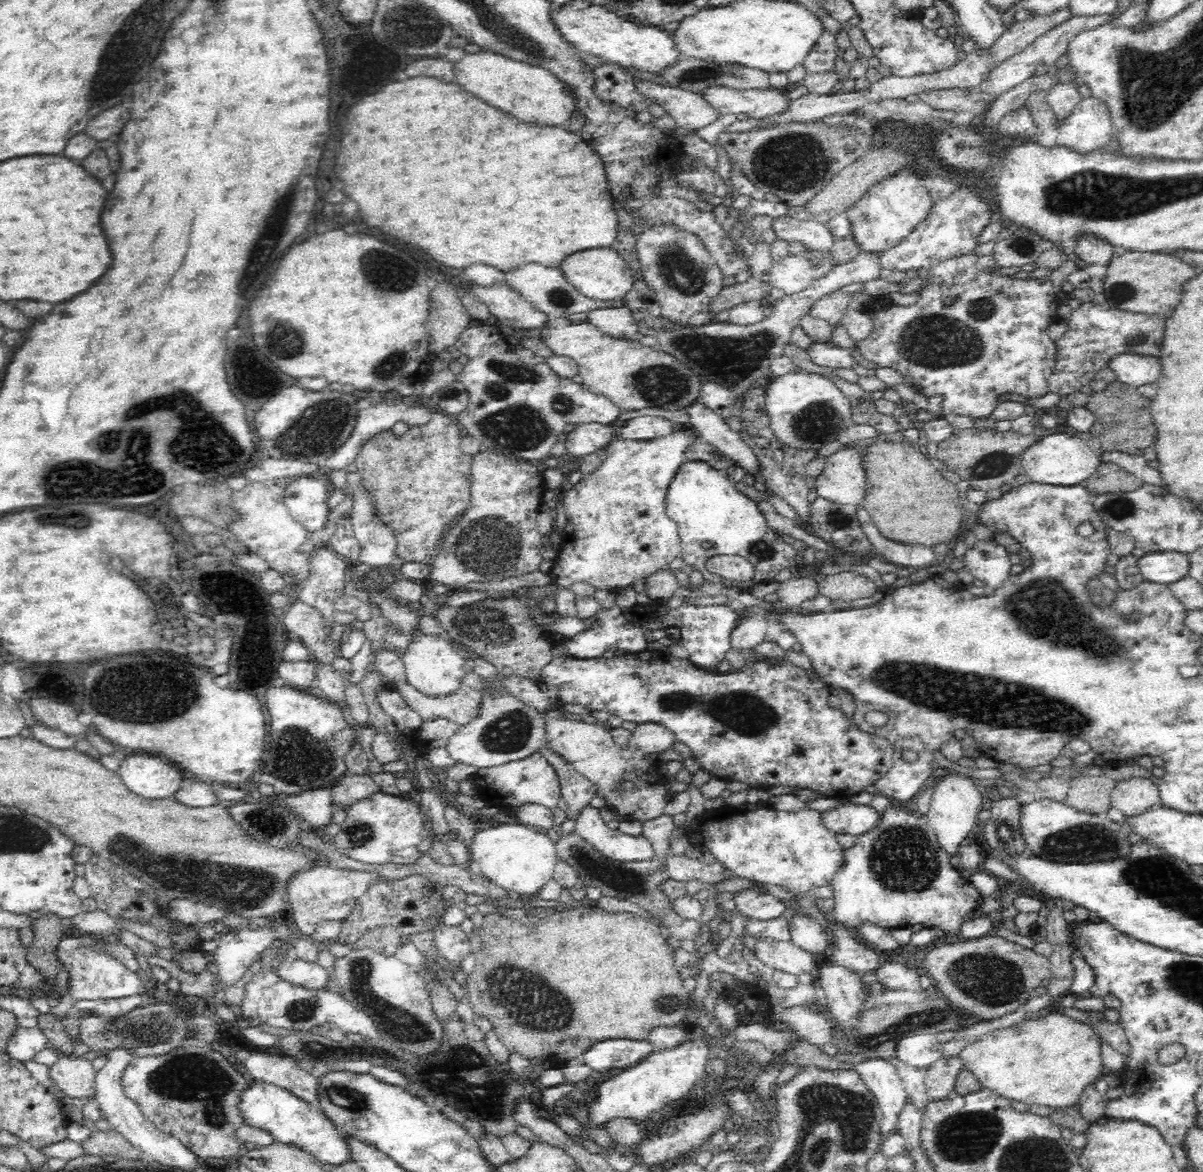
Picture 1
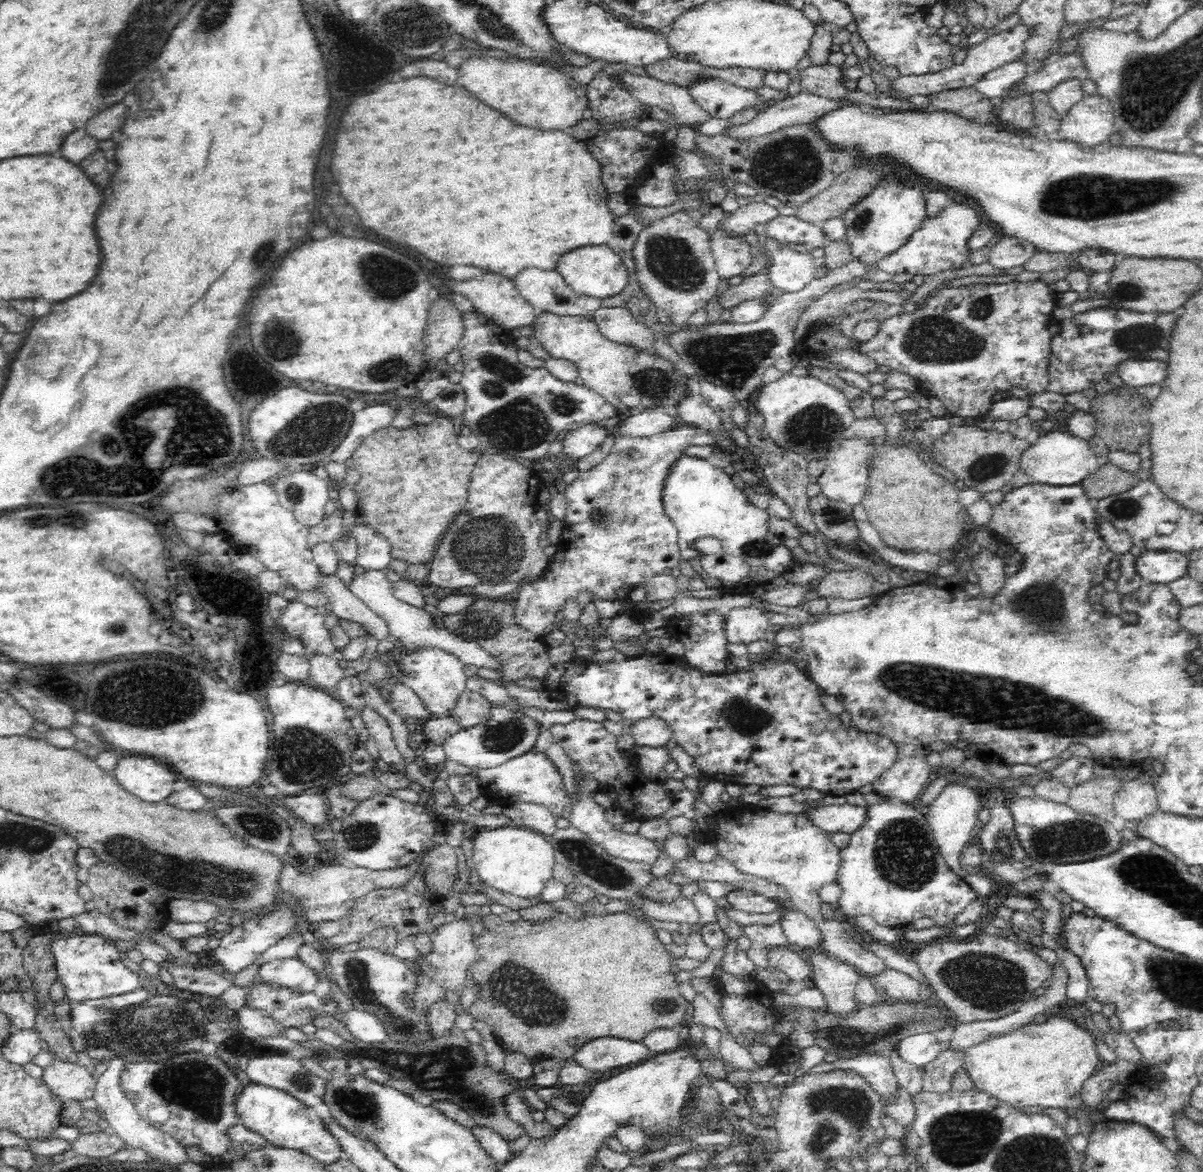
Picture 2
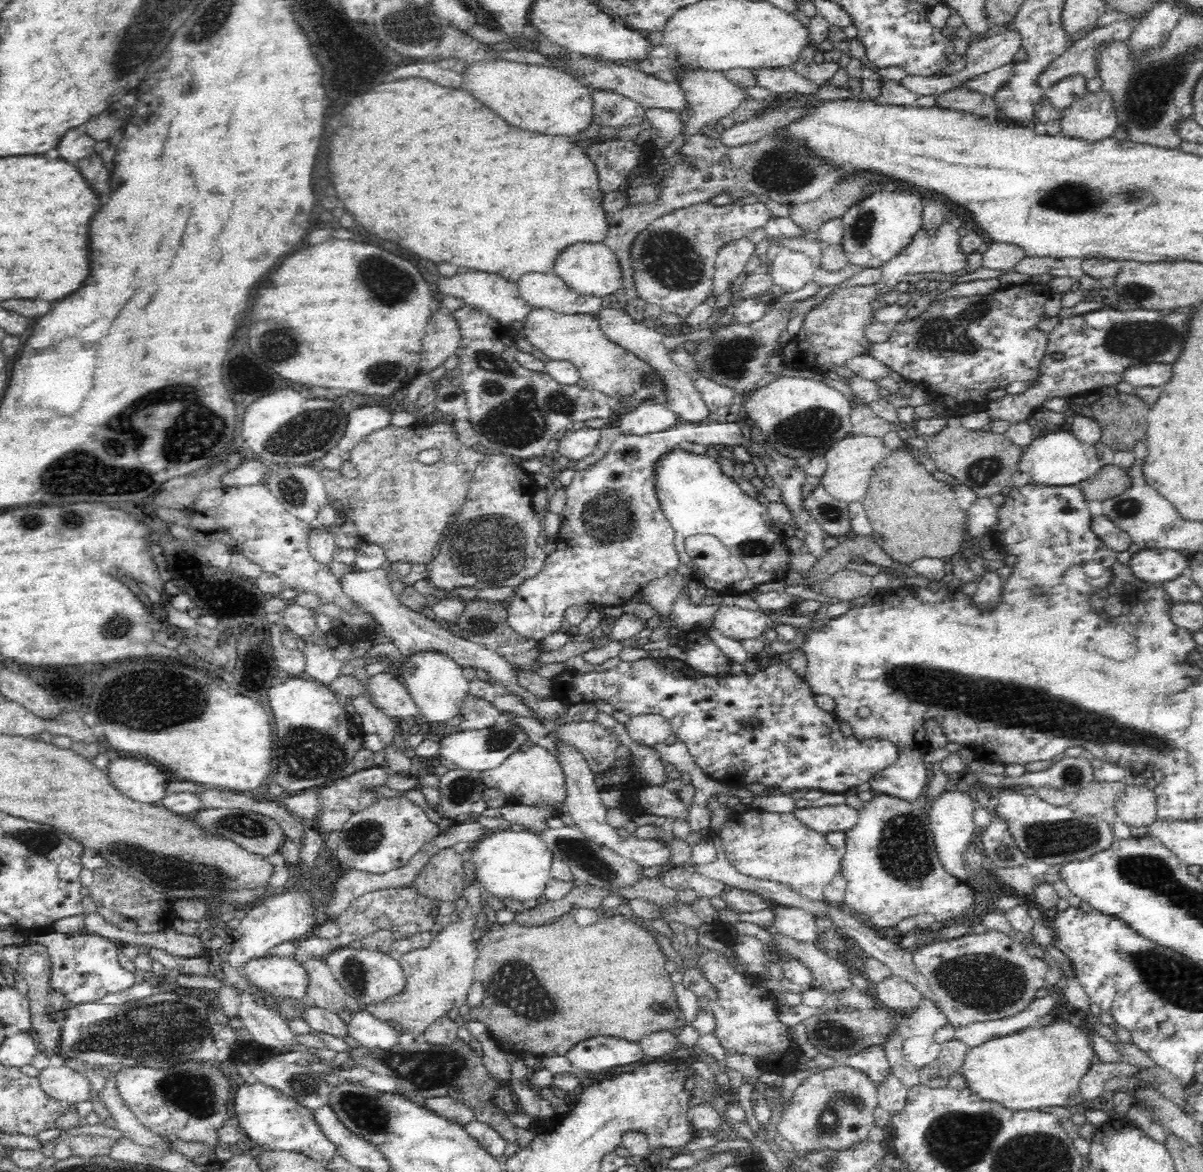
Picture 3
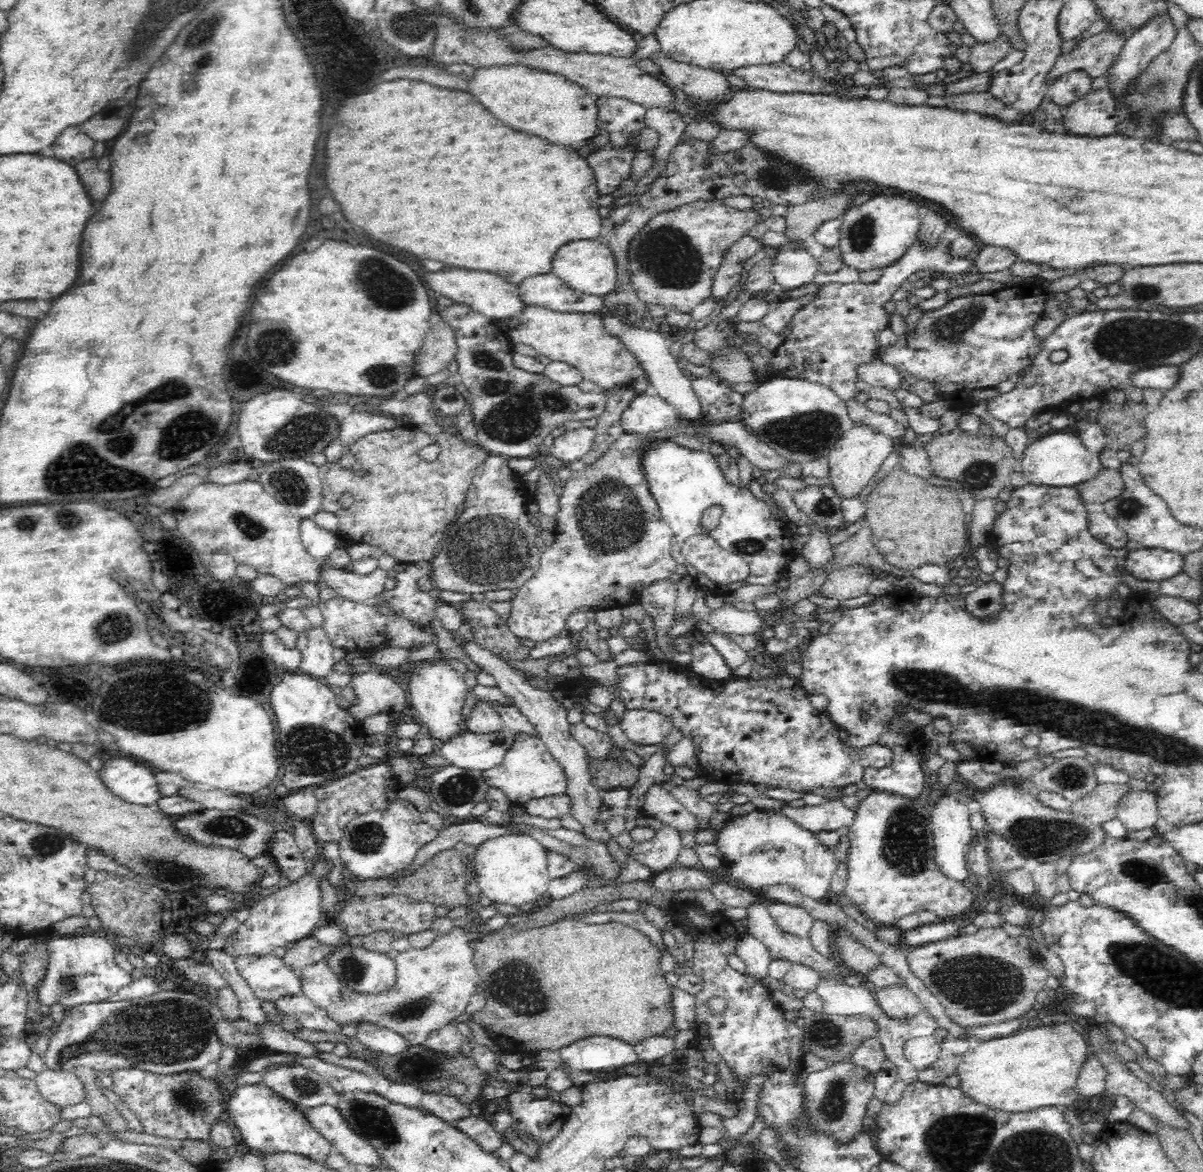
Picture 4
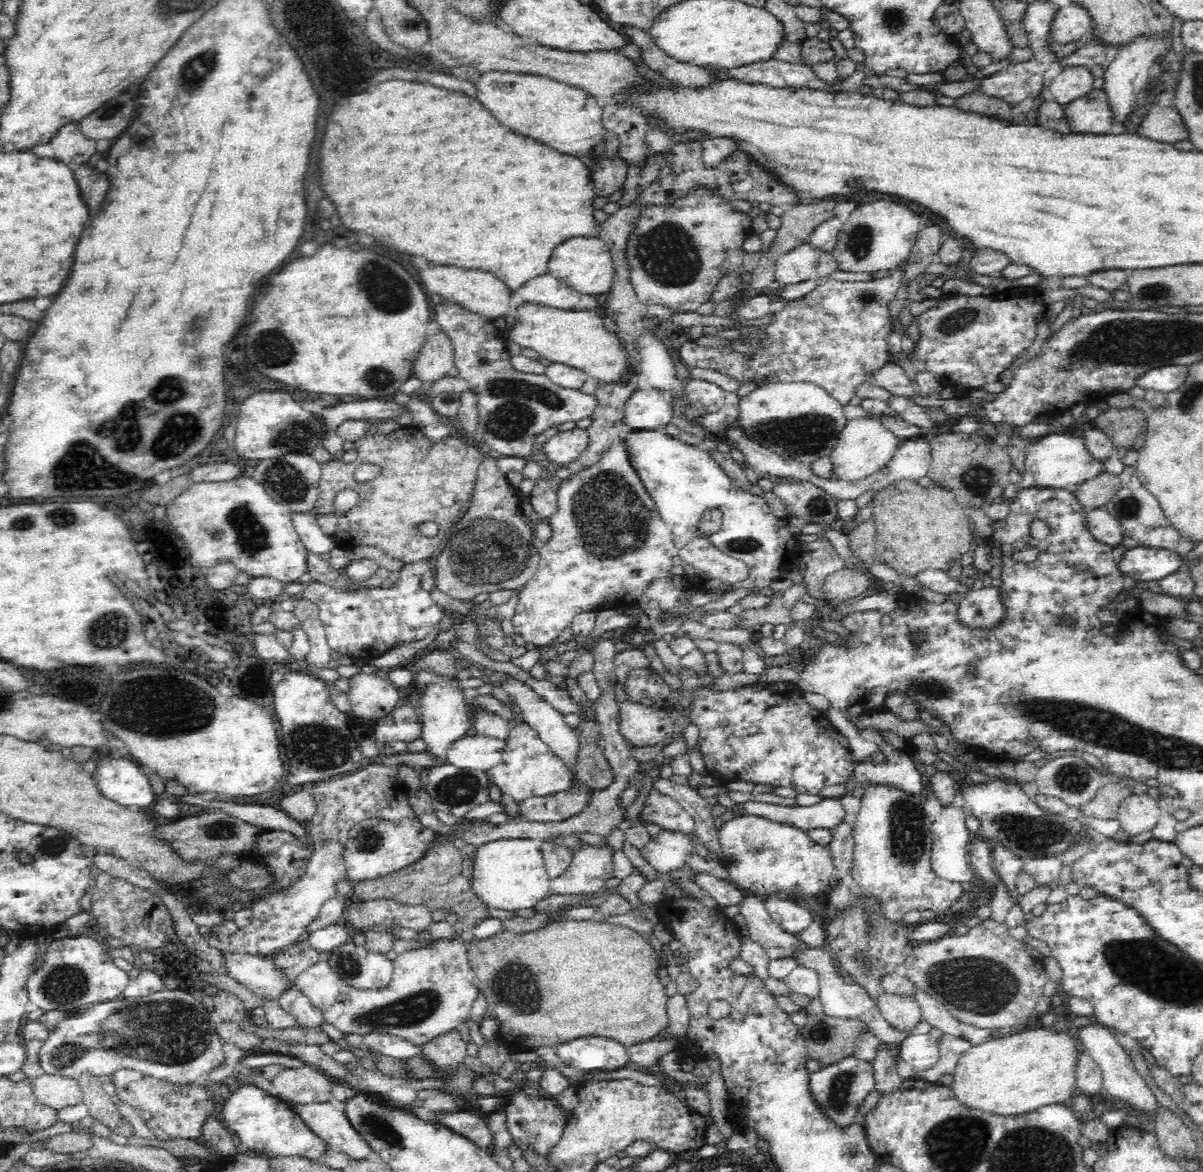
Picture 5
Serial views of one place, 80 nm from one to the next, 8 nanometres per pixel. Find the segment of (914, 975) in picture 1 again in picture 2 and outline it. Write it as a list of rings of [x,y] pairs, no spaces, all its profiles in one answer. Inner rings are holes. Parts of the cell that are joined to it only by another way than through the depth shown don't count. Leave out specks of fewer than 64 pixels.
[[[886,967],[875,976],[875,982],[886,994],[888,1002],[911,1003],[920,996],[922,982],[914,979],[906,971]]]

